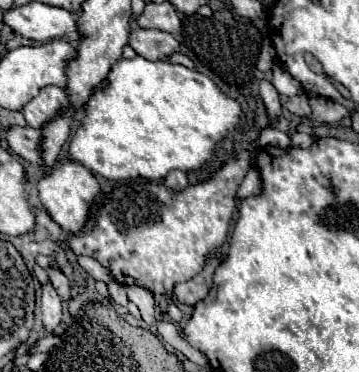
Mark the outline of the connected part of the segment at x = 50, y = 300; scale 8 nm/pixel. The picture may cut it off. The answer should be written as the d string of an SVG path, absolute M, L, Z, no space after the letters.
M45 284L41 290L41 312L43 312L43 326L49 332L61 324L63 300L57 296L57 292L51 284Z

